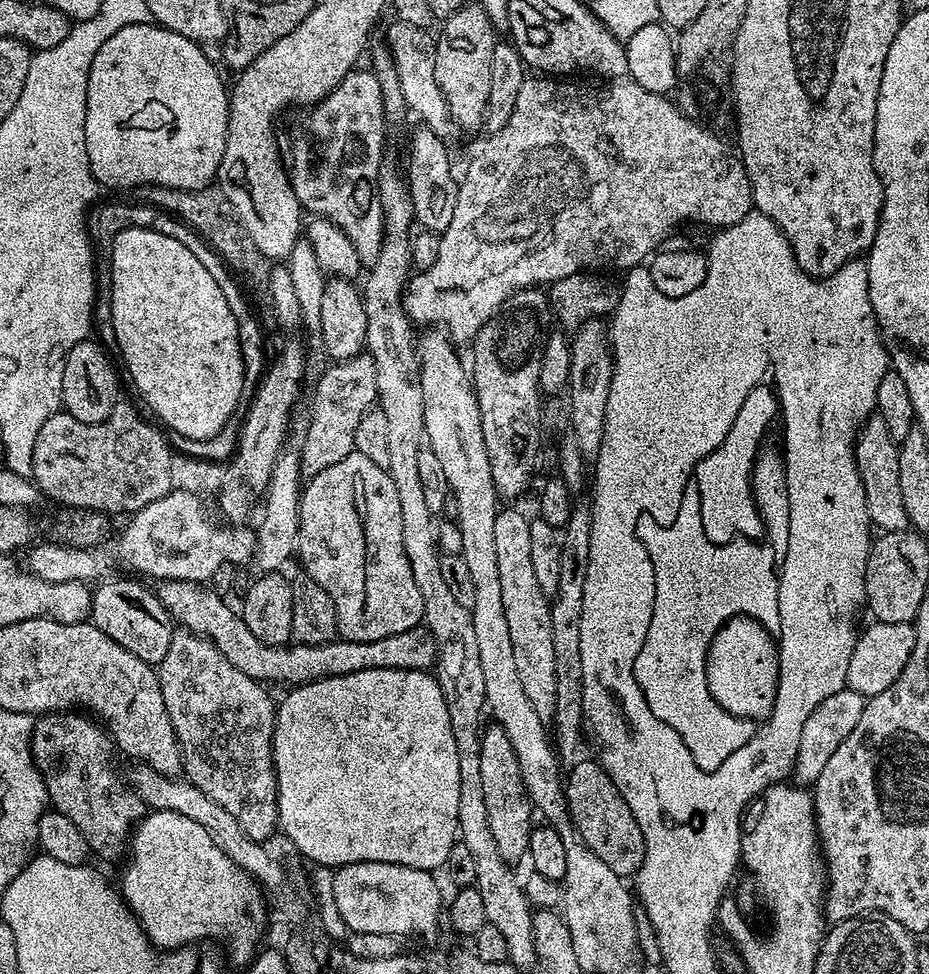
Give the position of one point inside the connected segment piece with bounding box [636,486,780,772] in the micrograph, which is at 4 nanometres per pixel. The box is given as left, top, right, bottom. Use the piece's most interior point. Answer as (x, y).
(698, 585)

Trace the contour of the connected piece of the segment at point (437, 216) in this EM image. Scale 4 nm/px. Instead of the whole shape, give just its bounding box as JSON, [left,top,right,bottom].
[406,126,460,234]

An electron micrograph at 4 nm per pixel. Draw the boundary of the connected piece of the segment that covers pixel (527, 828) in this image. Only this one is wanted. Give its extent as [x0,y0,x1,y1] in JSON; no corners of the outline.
[480,726,534,862]

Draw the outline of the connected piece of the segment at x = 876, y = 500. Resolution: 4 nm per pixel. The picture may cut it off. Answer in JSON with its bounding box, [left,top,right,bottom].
[856,414,909,533]

